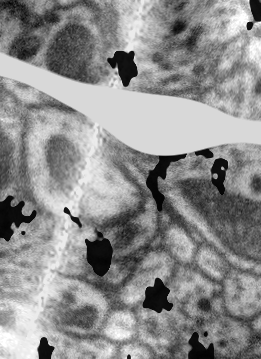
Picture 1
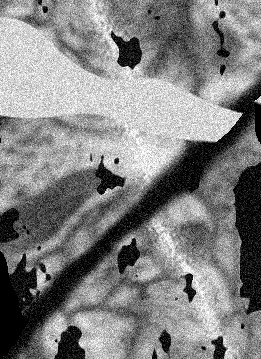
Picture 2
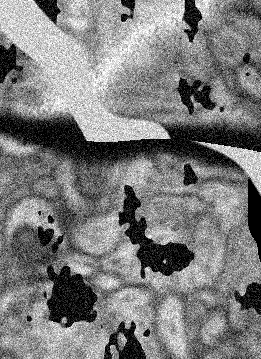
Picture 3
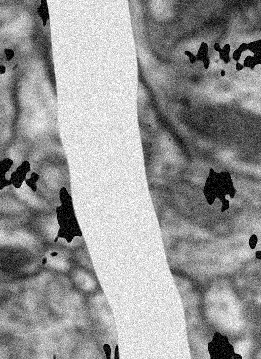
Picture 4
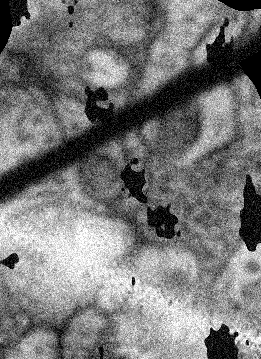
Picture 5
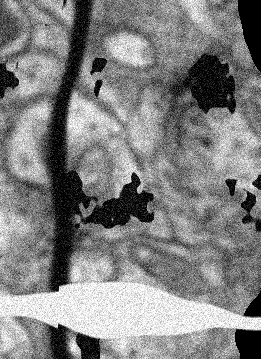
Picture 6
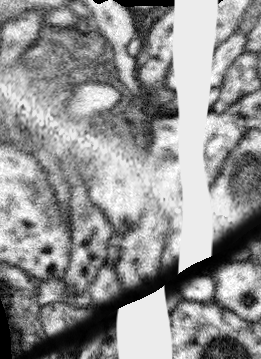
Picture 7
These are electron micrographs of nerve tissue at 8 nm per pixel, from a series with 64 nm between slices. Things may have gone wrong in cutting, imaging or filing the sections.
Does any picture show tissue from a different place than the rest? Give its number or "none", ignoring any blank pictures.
none

